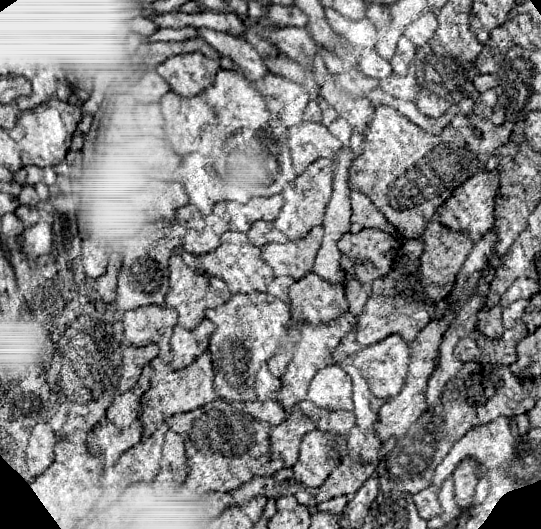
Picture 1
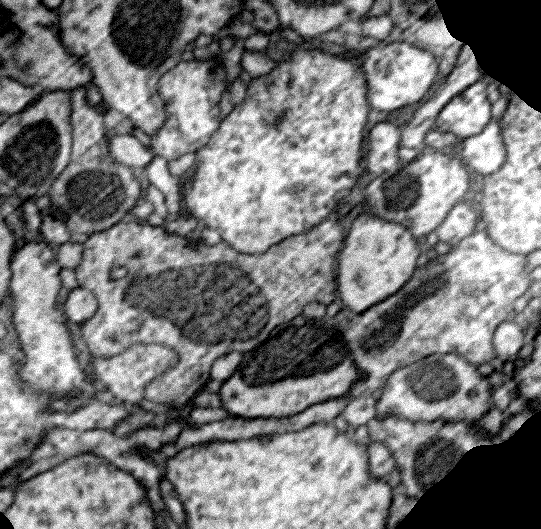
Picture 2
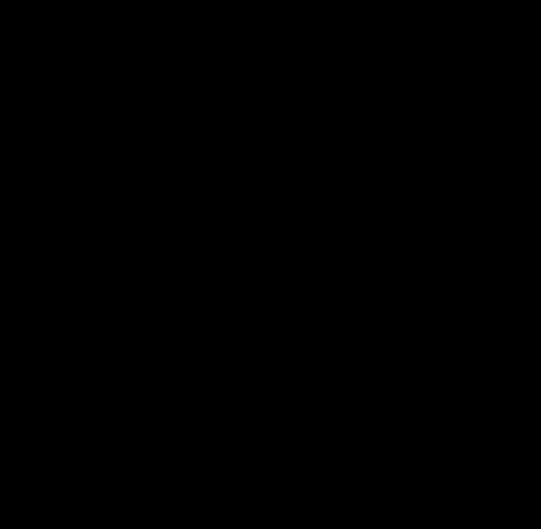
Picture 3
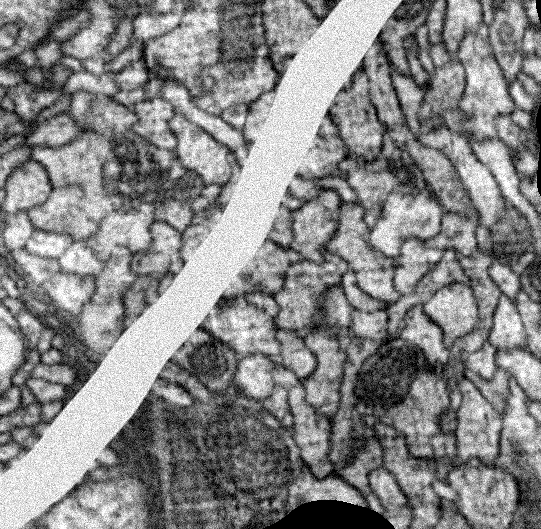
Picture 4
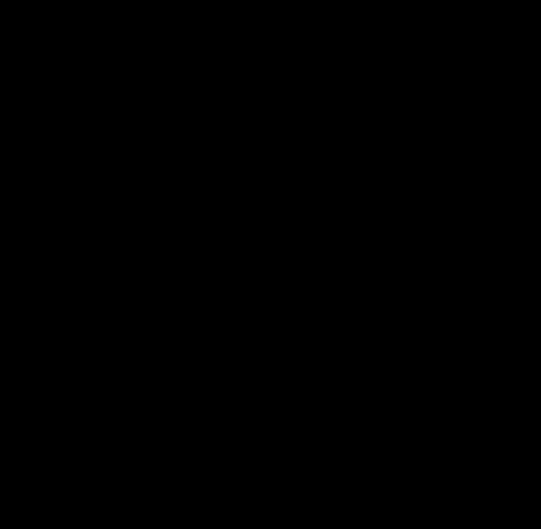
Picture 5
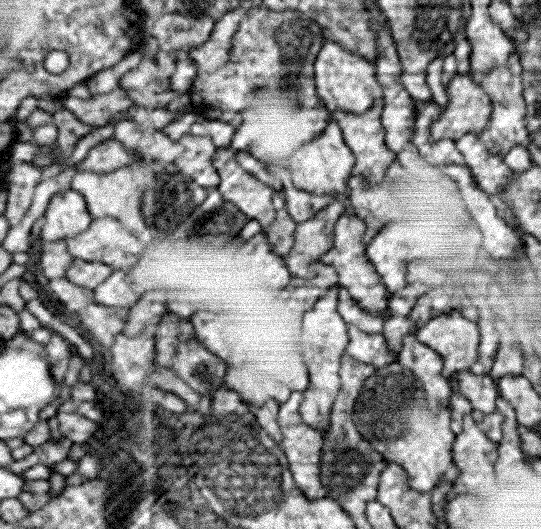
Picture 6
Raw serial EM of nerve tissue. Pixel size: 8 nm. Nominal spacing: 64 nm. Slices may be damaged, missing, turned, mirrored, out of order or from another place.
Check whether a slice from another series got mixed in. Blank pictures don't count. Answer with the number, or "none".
2

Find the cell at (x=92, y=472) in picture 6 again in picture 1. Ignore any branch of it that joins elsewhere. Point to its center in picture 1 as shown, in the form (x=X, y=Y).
(x=11, y=226)

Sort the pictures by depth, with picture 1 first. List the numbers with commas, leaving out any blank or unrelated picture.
1, 4, 6

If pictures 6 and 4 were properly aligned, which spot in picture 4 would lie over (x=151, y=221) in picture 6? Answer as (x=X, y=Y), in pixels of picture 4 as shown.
(x=111, y=186)

